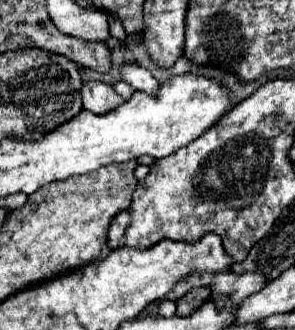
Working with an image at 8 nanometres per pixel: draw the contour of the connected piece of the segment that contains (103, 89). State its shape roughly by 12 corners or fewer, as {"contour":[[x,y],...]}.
{"contour":[[101,81],[81,87],[83,109],[101,115],[123,99]]}

